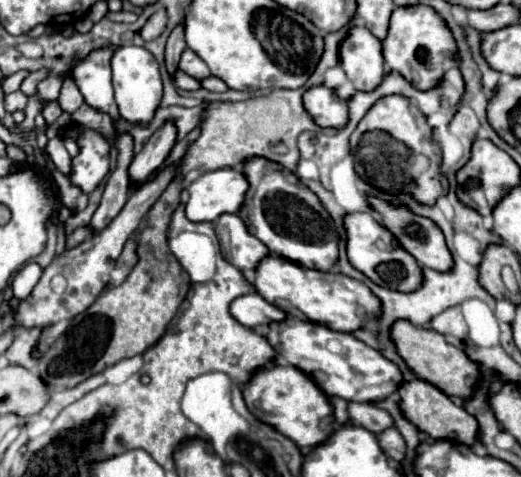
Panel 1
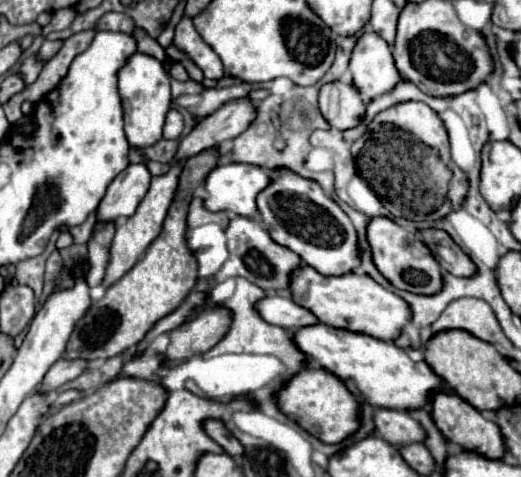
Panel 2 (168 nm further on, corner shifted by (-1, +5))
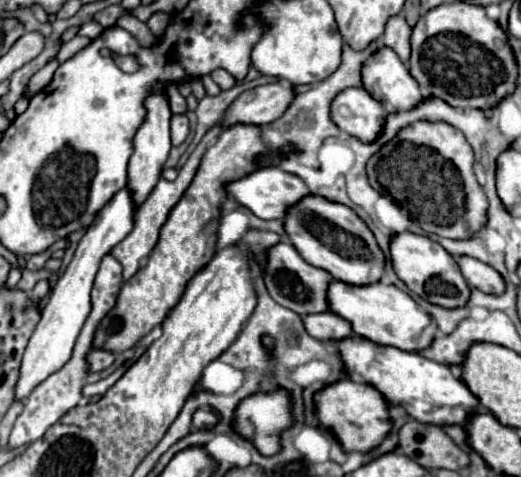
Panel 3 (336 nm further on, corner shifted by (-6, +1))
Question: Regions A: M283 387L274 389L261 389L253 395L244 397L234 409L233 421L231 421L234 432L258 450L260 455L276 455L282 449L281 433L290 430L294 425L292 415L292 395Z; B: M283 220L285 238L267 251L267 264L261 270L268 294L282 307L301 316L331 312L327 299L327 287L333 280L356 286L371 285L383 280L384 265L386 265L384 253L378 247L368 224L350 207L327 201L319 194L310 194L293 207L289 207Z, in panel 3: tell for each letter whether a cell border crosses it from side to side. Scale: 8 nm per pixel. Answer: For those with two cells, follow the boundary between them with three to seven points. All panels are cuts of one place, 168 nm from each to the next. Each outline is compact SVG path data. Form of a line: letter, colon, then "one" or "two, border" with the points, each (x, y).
A: one
B: two, border (285, 238), (308, 262), (323, 268), (333, 279)

